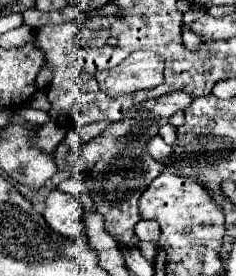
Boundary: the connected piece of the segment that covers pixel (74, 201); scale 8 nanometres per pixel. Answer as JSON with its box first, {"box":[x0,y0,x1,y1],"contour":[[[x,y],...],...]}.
{"box":[44,189,86,237],"contour":[[[54,189],[46,199],[44,219],[56,233],[66,237],[80,237],[86,229],[84,211],[78,197],[58,189]]]}

